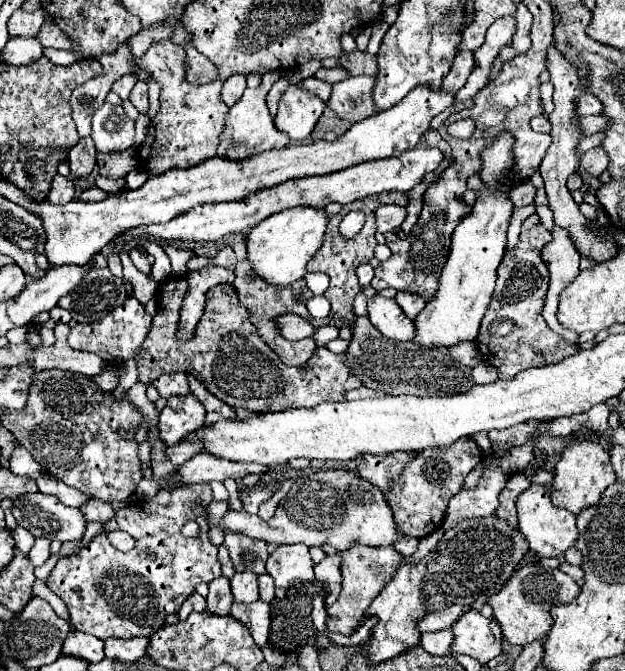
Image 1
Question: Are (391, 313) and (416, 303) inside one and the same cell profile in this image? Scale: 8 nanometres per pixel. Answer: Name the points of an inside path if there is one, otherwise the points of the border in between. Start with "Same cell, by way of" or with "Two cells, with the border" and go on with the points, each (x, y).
Two cells, with the border (394, 299), (397, 301), (397, 304), (399, 304), (399, 306), (401, 307), (401, 310), (403, 310), (403, 312), (410, 319), (413, 319)

